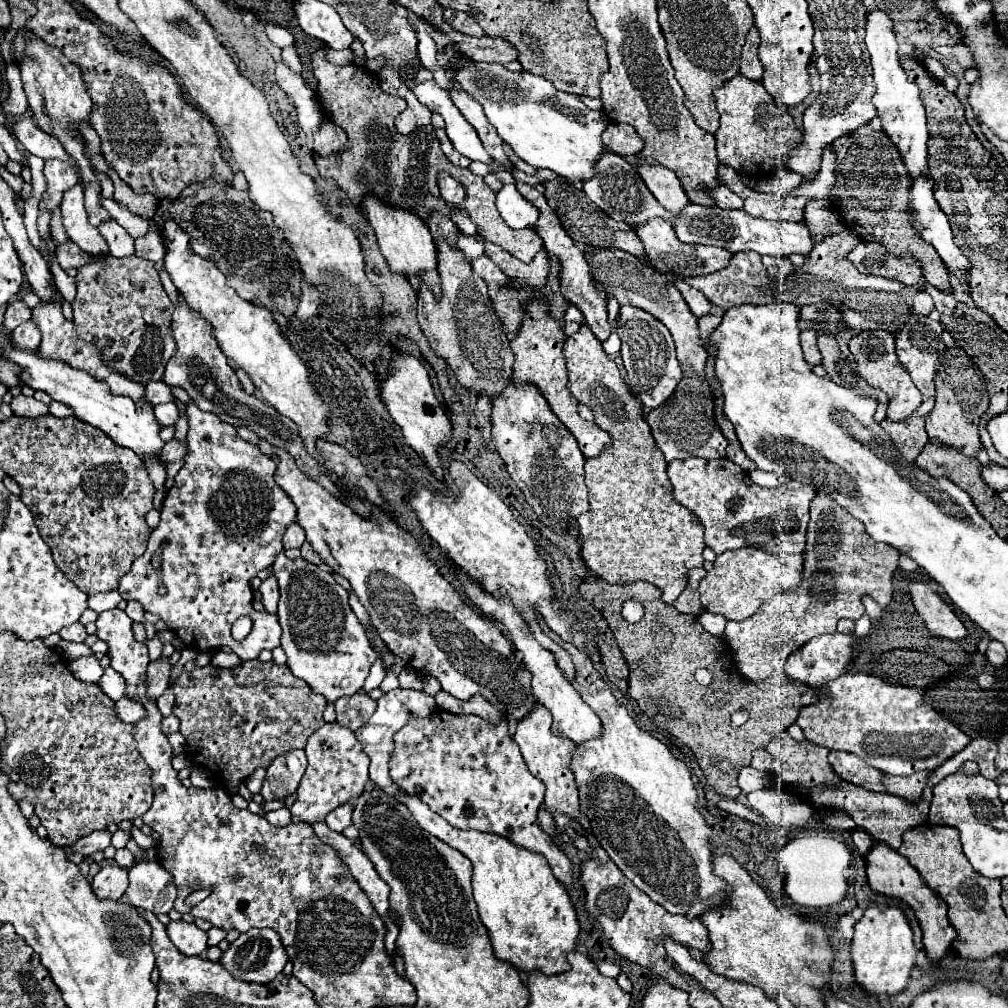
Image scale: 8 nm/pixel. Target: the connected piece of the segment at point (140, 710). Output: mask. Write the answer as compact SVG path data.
M121 699L117 705L117 717L125 723L137 723L137 719L145 719L146 710L139 702L133 699Z

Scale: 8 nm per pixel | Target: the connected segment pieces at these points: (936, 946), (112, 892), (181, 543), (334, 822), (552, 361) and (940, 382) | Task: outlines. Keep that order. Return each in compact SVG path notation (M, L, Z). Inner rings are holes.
M875 843L871 853L867 855L867 879L869 879L869 887L875 893L881 893L887 897L897 897L911 907L911 911L915 913L915 917L921 925L923 945L925 945L929 961L941 961L943 957L947 957L951 943L957 937L955 929L949 925L949 919L947 919L947 905L937 895L933 895L933 891L923 883L919 873L907 863L905 857L901 857L897 851L889 849L883 843Z
M109 863L91 879L91 887L101 899L121 899L127 889L127 869Z
M193 401L187 403L187 419L189 433L187 455L183 457L185 465L177 473L175 485L167 491L161 509L161 521L153 529L145 553L135 559L131 571L123 575L119 593L125 601L139 601L145 611L157 615L165 625L169 625L169 629L183 641L187 649L209 653L227 645L243 661L257 659L263 649L271 651L279 645L282 628L276 615L253 609L253 589L249 581L257 577L259 571L269 569L273 559L283 551L279 537L283 537L287 525L295 521L295 505L289 495L285 495L285 491L273 481L275 461L263 455L259 447L243 441L233 425L223 423L213 413L201 411ZM241 517L247 517L253 529L251 533L245 533L245 537L241 537ZM163 539L167 539L171 545L161 553L161 569L155 569L151 565L151 559ZM159 585L165 585L165 595L157 595ZM243 615L253 619L253 629L243 641L235 641L231 637L231 625Z
M345 803L345 805L337 807L335 811L331 811L331 813L327 815L325 823L329 825L329 829L341 833L345 827L351 825L351 813L353 813L353 805L351 805L351 803Z
M543 301L529 303L529 307L525 311L525 317L523 317L521 331L511 341L511 349L515 353L513 383L515 385L535 385L543 393L543 397L547 399L547 403L553 409L553 413L557 415L557 419L577 439L583 457L585 459L597 457L597 455L601 455L601 451L605 451L605 447L609 447L611 439L609 439L609 433L607 431L601 431L597 425L587 423L585 419L581 419L579 409L577 409L579 407L579 401L567 391L567 369L565 369L563 353L561 353L563 343L565 343L563 329L559 327L557 321L553 321L549 317L547 305Z
M949 347L943 353L943 361L939 363L939 371L935 375L935 409L925 417L925 429L931 441L939 441L947 447L961 451L963 455L977 457L983 449L979 439L979 421L981 415L989 409L989 393L985 387L985 377L977 371L977 365L969 359L969 355L959 347Z

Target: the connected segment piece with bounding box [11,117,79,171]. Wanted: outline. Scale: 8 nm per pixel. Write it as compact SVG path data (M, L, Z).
M33 117L19 119L17 123L13 123L11 131L21 141L21 145L25 147L25 151L29 151L31 155L41 157L43 161L49 161L49 159L69 161L75 167L75 171L79 171L77 163L73 163L73 159L69 159L69 153L65 153L65 149L59 143L59 139L53 137L53 135L49 135L49 133L45 133L45 131L41 131L37 127L37 121Z

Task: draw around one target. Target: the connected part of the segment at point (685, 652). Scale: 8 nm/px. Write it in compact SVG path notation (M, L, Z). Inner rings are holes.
M595 579L581 583L579 593L601 611L609 629L613 631L629 667L629 695L637 701L639 709L657 727L669 731L693 751L707 783L713 787L713 791L727 799L739 797L741 789L737 785L737 775L743 767L751 765L753 751L765 749L775 737L781 737L781 733L795 723L799 709L819 699L817 693L807 685L785 679L787 675L783 669L777 669L761 683L743 679L735 669L731 651L725 651L729 645L703 631L695 615L663 611L665 603L661 603L661 591L647 581L609 585L601 579ZM629 599L639 601L645 609L645 615L639 623L627 623L621 617L621 607ZM699 667L713 671L715 677L709 687L701 687L695 681L693 673ZM737 711L747 711L749 721L739 729L733 729L731 715Z

